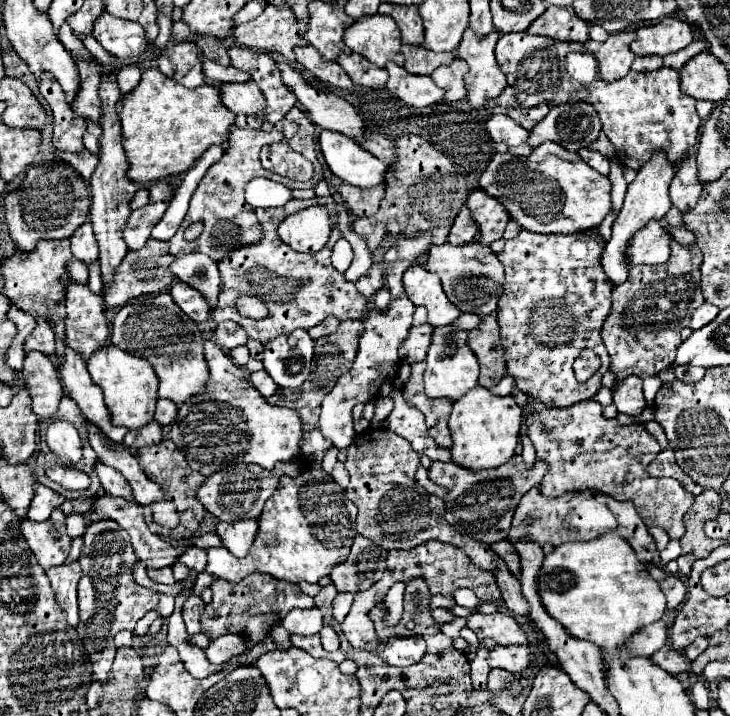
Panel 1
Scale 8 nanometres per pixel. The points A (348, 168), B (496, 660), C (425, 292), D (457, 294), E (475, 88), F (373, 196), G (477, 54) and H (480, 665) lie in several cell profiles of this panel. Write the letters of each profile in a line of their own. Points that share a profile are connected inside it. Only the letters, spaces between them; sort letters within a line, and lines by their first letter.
A
B
C
D
E G
F
H

